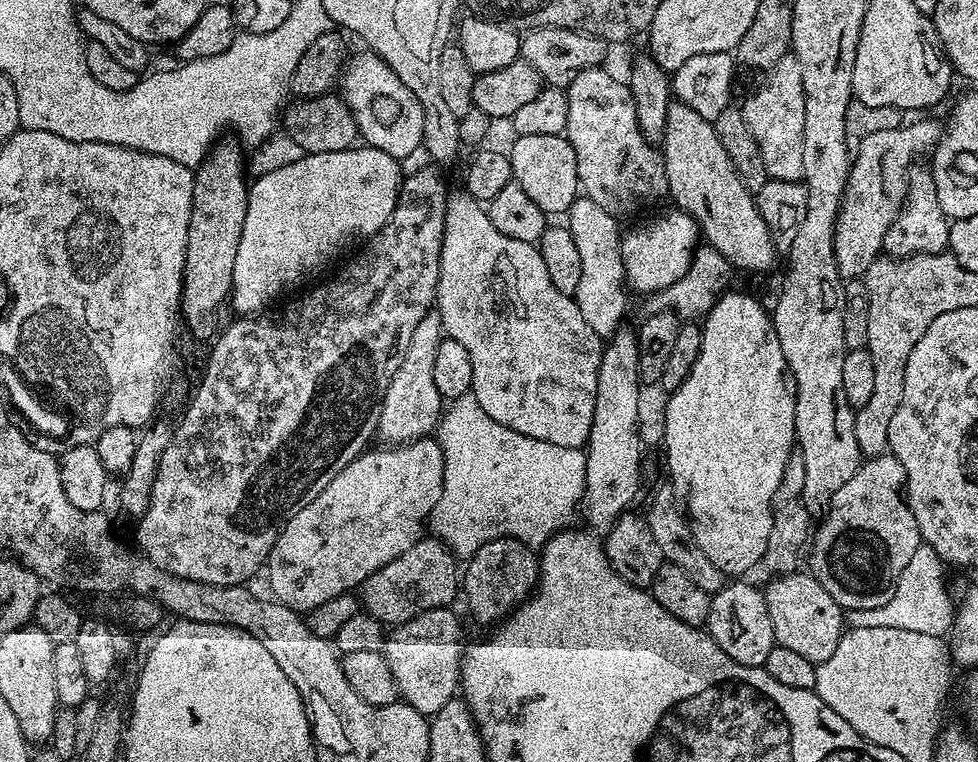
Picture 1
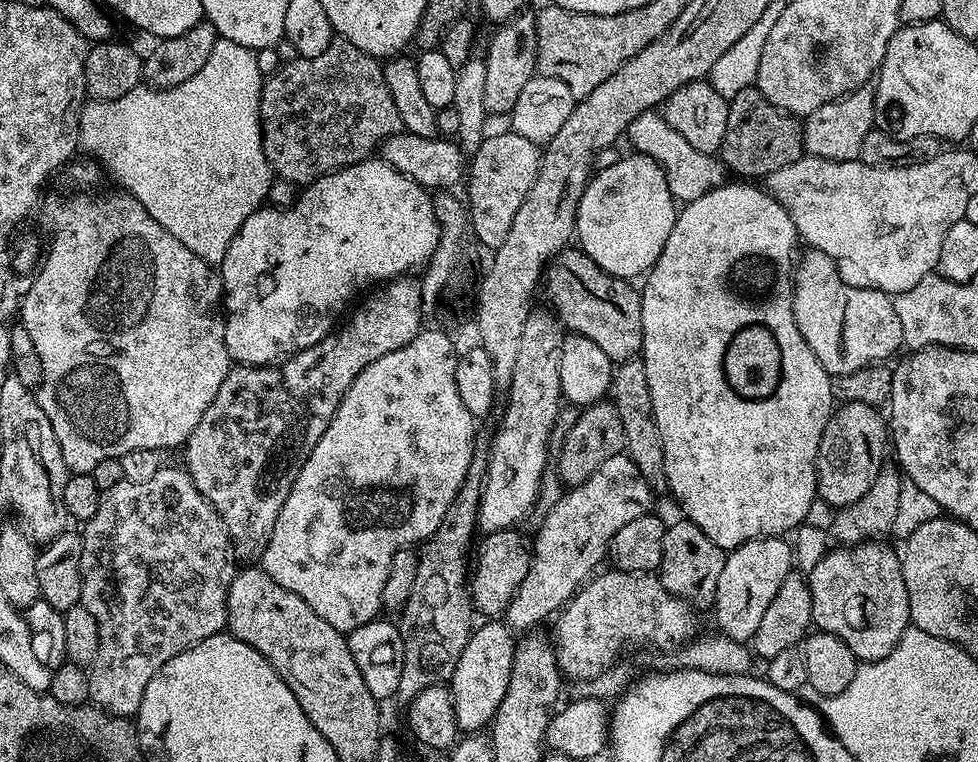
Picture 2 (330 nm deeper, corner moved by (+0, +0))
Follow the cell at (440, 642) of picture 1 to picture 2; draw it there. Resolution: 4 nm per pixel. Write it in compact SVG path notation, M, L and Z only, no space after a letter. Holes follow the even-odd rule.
M626 454L609 458L577 488L568 488L544 516L536 541L531 541L532 565L502 617L503 623L524 634L560 609L584 587L609 555L608 547L618 530L634 518L653 511L654 493L640 476L638 466Z

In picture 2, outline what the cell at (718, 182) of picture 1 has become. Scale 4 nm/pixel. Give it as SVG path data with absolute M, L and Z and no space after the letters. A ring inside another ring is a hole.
M808 250L799 257L794 273L794 318L798 322L798 330L802 338L806 338L806 346L814 350L818 362L831 377L849 376L858 370L868 367L869 364L878 364L887 361L887 356L895 354L902 348L902 322L898 322L898 313L894 310L892 296L878 288L865 286L855 288L840 277L836 264L826 254L815 250Z

